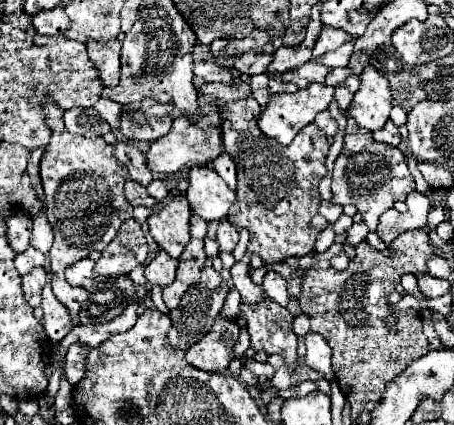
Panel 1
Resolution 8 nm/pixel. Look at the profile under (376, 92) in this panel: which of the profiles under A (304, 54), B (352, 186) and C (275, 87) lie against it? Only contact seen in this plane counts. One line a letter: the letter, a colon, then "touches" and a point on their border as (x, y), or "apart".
A: apart
B: touches (359, 125)
C: apart

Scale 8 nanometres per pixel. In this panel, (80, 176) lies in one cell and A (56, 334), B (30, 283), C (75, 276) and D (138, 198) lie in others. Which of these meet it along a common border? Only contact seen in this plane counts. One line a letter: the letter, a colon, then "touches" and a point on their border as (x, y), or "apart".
A: touches (61, 304)
B: touches (48, 274)
C: touches (72, 284)
D: touches (125, 195)

